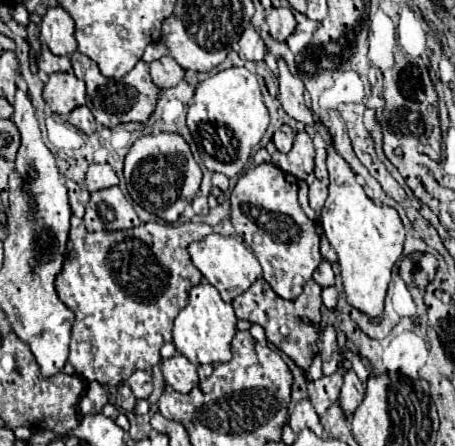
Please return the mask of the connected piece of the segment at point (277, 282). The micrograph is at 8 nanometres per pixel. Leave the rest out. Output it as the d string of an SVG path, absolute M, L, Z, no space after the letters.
M260 163L250 167L230 193L230 217L236 233L252 247L270 287L290 301L302 293L304 283L322 261L320 237L314 223L300 209L296 191L296 177L282 173L272 163Z

